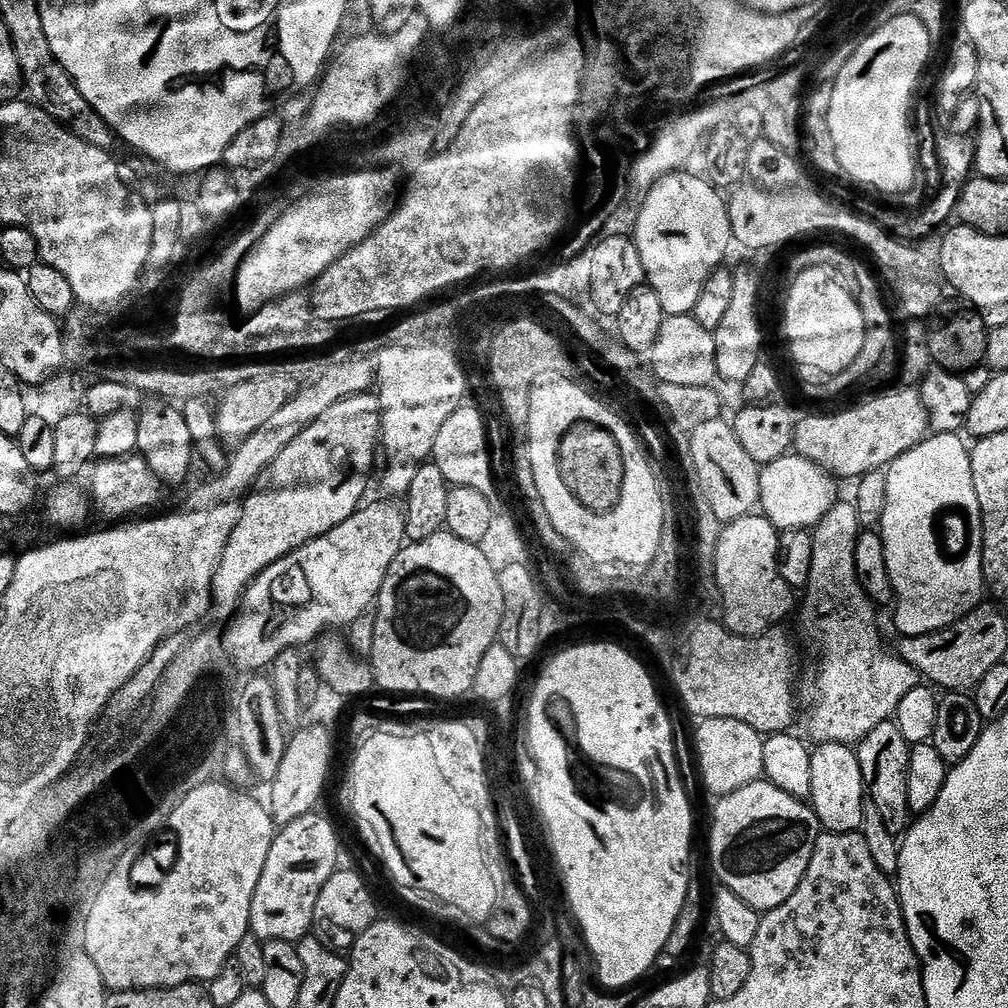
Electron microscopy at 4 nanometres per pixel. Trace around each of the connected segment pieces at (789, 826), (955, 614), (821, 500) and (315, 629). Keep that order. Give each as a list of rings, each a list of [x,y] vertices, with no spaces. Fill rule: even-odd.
[[[765,778],[742,786],[728,796],[721,796],[715,803],[716,809],[712,812],[712,837],[708,840],[713,874],[720,879],[719,883],[723,887],[734,890],[734,894],[738,894],[742,902],[749,904],[759,914],[774,911],[790,898],[790,894],[794,894],[794,890],[798,890],[810,866],[816,840],[822,831],[814,808],[811,803],[791,796]]]
[[[937,432],[929,435],[914,450],[906,450],[906,454],[899,456],[896,461],[889,464],[886,469],[888,481],[886,482],[886,510],[882,514],[878,525],[880,537],[884,540],[884,549],[886,550],[886,570],[890,570],[890,582],[894,593],[894,609],[896,608],[896,628],[900,631],[901,637],[906,636],[929,636],[932,632],[937,632],[943,628],[948,628],[955,620],[961,620],[967,612],[971,612],[977,604],[981,603],[983,592],[986,592],[986,581],[984,579],[984,527],[982,526],[982,514],[978,506],[978,494],[974,490],[974,474],[972,473],[972,453],[969,445],[960,441],[961,437],[955,432]],[[947,508],[957,508],[964,515],[964,524],[968,527],[968,553],[961,560],[951,560],[944,556],[940,549],[940,540],[936,537],[936,519],[940,512]]]
[[[789,454],[760,470],[760,508],[777,530],[812,530],[838,502],[837,477],[805,456]]]
[[[397,501],[376,502],[360,507],[354,515],[346,522],[330,530],[318,539],[312,539],[295,551],[286,555],[270,565],[265,572],[260,573],[248,587],[243,597],[243,603],[247,605],[239,611],[239,616],[264,616],[275,617],[275,596],[286,595],[293,599],[292,609],[300,609],[300,620],[292,616],[292,620],[286,621],[292,624],[292,632],[288,636],[300,636],[298,641],[292,640],[295,647],[306,646],[322,631],[334,630],[336,626],[349,627],[355,620],[365,613],[379,601],[381,588],[388,577],[390,566],[394,563],[398,553],[406,542],[406,514],[405,509]]]

